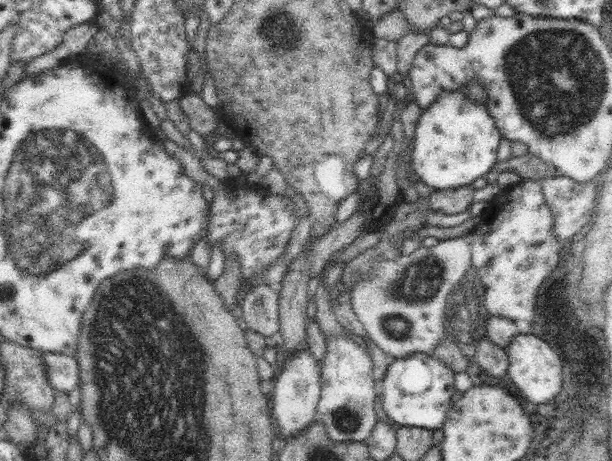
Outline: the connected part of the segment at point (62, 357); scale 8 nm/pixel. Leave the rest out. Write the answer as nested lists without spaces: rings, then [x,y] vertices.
[[[45,352],[42,354],[49,384],[65,393],[80,388],[78,362],[75,355]]]

